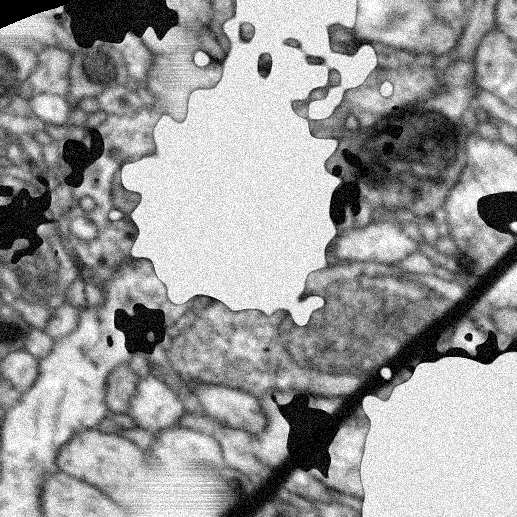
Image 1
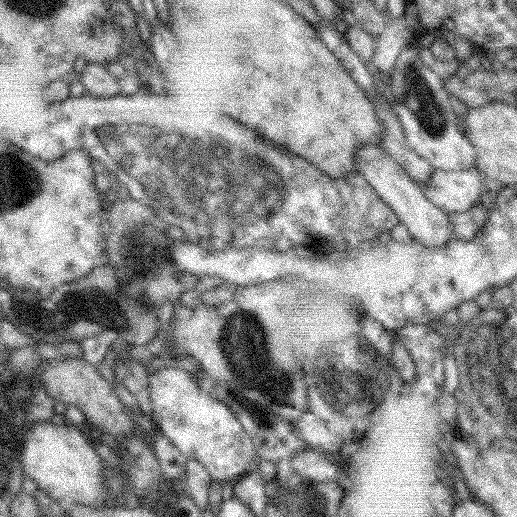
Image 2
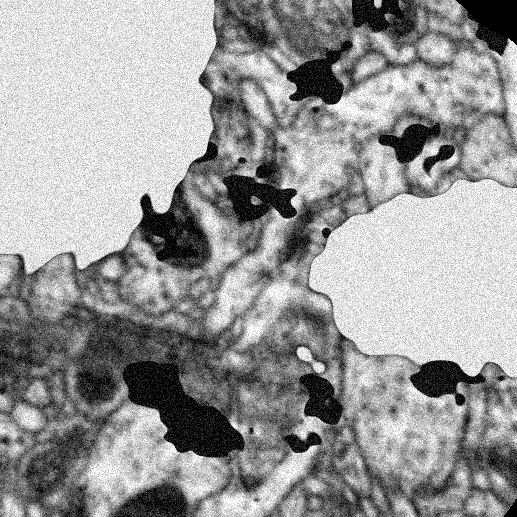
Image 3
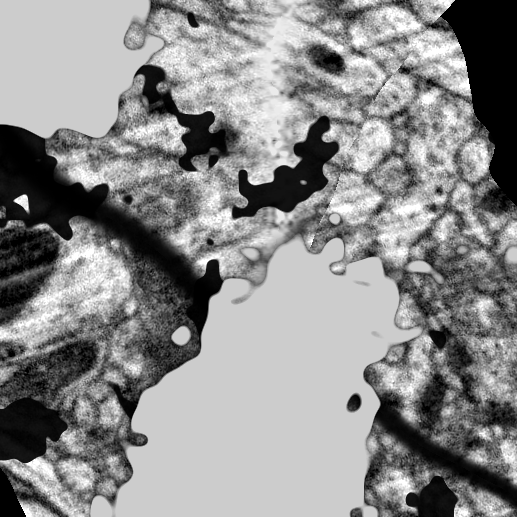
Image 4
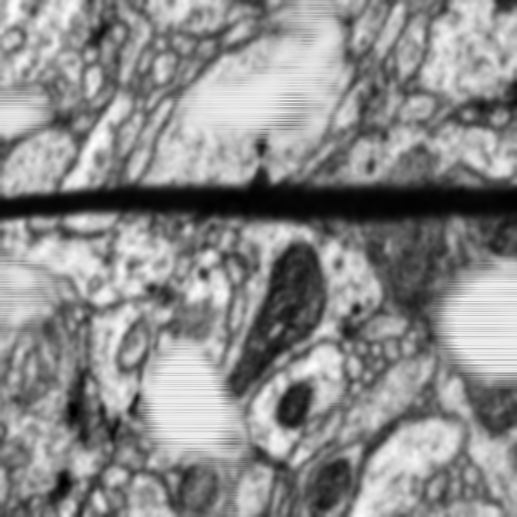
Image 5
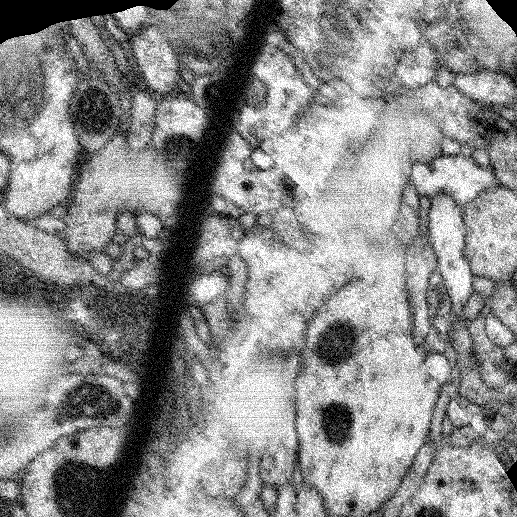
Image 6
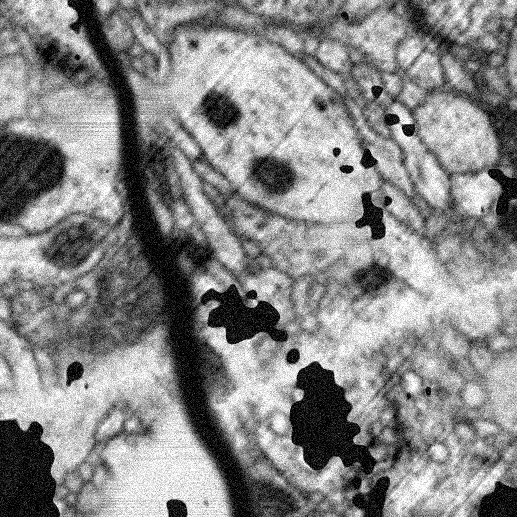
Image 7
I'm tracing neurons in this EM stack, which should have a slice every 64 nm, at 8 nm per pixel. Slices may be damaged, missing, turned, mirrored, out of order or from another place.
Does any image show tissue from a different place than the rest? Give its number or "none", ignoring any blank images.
none

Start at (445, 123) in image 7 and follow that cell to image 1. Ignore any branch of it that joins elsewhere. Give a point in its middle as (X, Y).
(112, 463)

